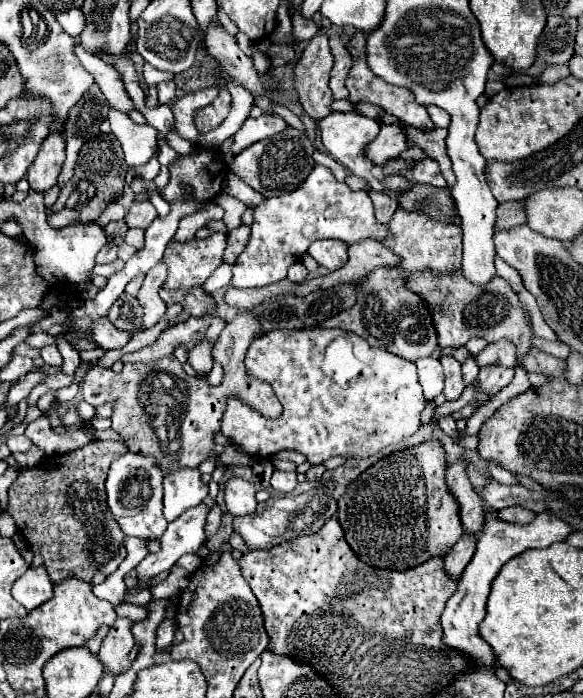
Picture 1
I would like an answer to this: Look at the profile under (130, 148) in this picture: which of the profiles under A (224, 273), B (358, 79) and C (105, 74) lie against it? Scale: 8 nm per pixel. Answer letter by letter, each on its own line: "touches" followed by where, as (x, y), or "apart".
A: apart
B: apart
C: touches (119, 110)

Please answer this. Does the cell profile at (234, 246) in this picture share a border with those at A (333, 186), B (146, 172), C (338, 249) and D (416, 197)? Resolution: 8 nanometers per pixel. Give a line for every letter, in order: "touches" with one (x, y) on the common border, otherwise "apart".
A: touches (245, 247)
B: apart
C: apart
D: apart

